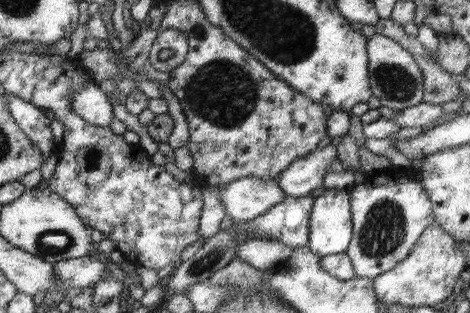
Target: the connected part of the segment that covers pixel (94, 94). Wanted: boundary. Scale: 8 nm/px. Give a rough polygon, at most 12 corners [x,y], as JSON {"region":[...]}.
{"region":[[89,82],[70,95],[72,111],[87,123],[109,127],[113,106]]}

